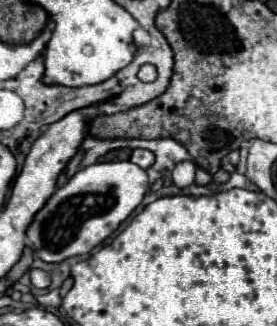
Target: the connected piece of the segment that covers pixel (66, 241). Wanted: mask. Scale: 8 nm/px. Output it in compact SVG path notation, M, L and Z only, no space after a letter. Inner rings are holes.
M103 162L77 170L63 188L53 192L29 224L27 240L33 254L47 264L59 264L71 256L89 254L141 204L147 188L147 172L133 162Z

